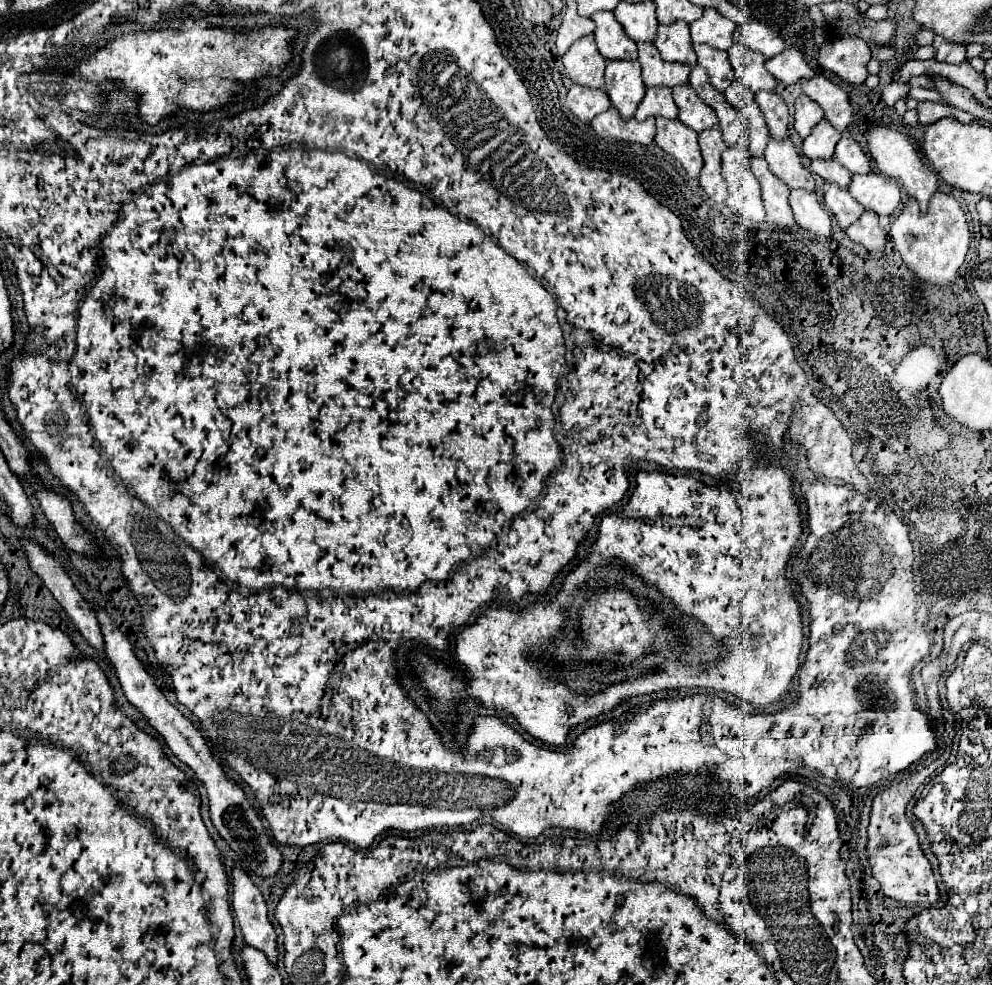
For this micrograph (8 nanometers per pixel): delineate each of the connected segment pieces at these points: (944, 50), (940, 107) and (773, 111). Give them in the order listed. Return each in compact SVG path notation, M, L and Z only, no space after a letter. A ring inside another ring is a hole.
M935 36L933 46L937 50L935 60L939 62L949 62L949 64L959 64L965 60L965 46L963 44L955 44L955 42L947 42L941 36Z
M919 102L917 114L919 114L921 124L933 124L933 122L937 122L941 118L947 118L947 116L957 118L959 122L965 122L965 124L975 120L969 112L957 110L957 108L953 108L953 106L945 104L945 102Z
M757 92L755 94L757 104L761 106L765 120L767 120L767 128L771 132L773 138L785 138L787 136L787 126L789 126L789 112L787 112L787 104L785 100L777 94L777 92Z

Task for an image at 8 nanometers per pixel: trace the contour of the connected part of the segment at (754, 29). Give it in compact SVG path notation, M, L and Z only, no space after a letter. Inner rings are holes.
M749 20L747 24L741 26L741 40L749 44L749 48L761 52L765 58L773 58L777 52L785 48L781 36L775 30L769 30L763 22Z

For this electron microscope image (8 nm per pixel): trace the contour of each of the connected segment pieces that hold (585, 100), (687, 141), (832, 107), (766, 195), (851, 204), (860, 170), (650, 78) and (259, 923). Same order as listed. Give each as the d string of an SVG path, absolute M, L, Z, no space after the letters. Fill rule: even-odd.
M571 84L567 92L567 106L581 122L589 124L597 114L605 112L611 106L611 102L605 90Z
M657 118L655 142L673 158L677 158L689 176L699 178L703 158L697 144L697 132L683 126L679 120Z
M817 74L811 80L803 80L801 84L803 84L803 92L825 110L825 118L833 126L837 126L837 130L845 132L853 122L853 110L849 106L847 94L821 74Z
M763 156L751 160L751 170L763 190L763 204L765 204L765 212L767 212L765 220L769 224L777 224L781 228L791 228L795 224L795 220L793 220L793 214L787 204L789 186L769 172Z
M829 184L829 188L823 194L825 198L825 206L831 210L831 214L837 218L839 226L845 230L847 226L851 226L861 214L863 214L863 206L847 192L847 188L841 188L837 184Z
M843 136L843 138L837 142L835 160L839 160L839 162L841 162L845 168L849 168L853 174L867 174L867 172L871 172L869 158L865 156L865 152L861 150L861 146L859 146L851 136Z
M637 42L639 62L643 66L645 86L677 86L685 84L691 68L683 62L665 62L651 42Z
M235 868L233 870L233 910L237 914L239 926L243 930L247 946L261 950L269 962L277 964L277 934L267 918L267 906L257 890L257 886L249 880L249 876Z

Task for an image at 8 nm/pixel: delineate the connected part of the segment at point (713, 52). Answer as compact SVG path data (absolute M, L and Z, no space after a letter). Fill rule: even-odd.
M693 44L693 50L697 54L697 62L707 70L711 84L723 92L729 82L733 82L733 66L729 66L729 54L721 52L709 44Z

